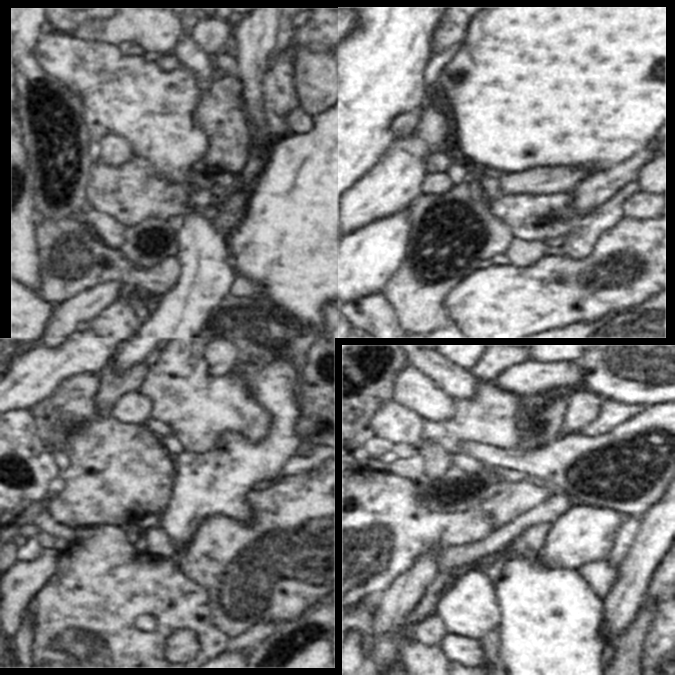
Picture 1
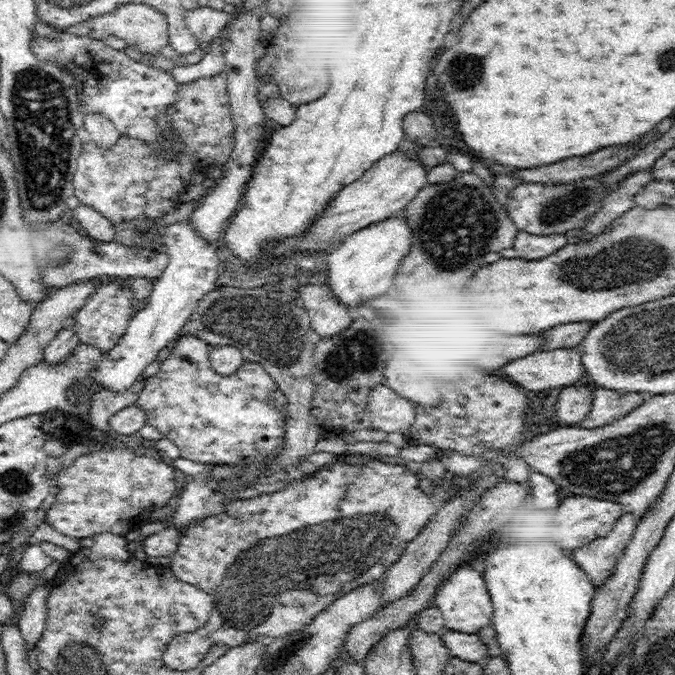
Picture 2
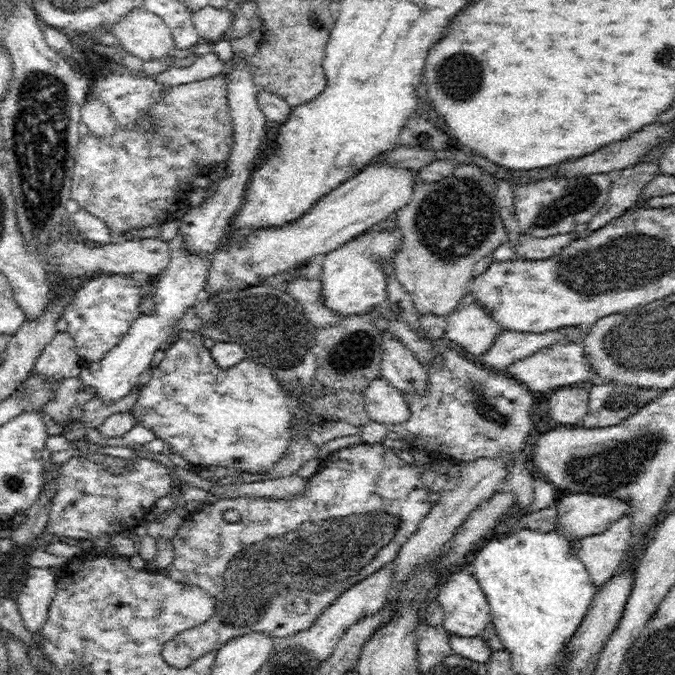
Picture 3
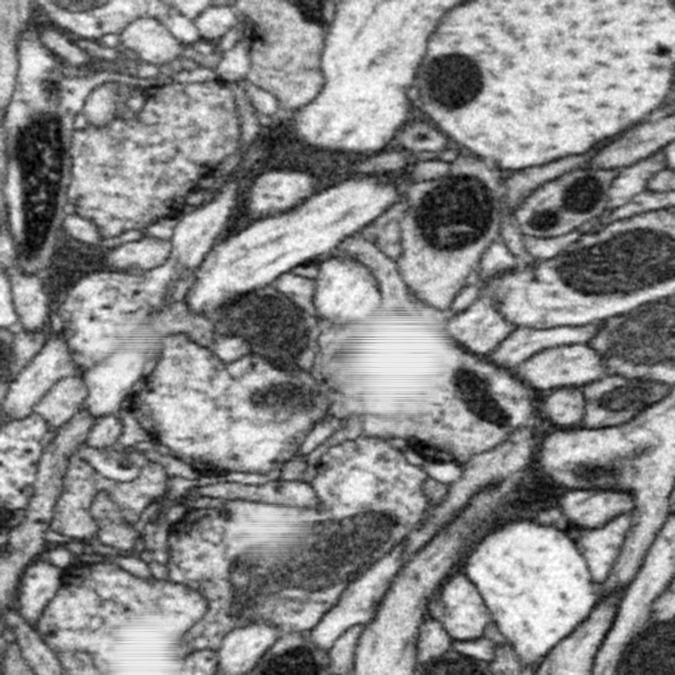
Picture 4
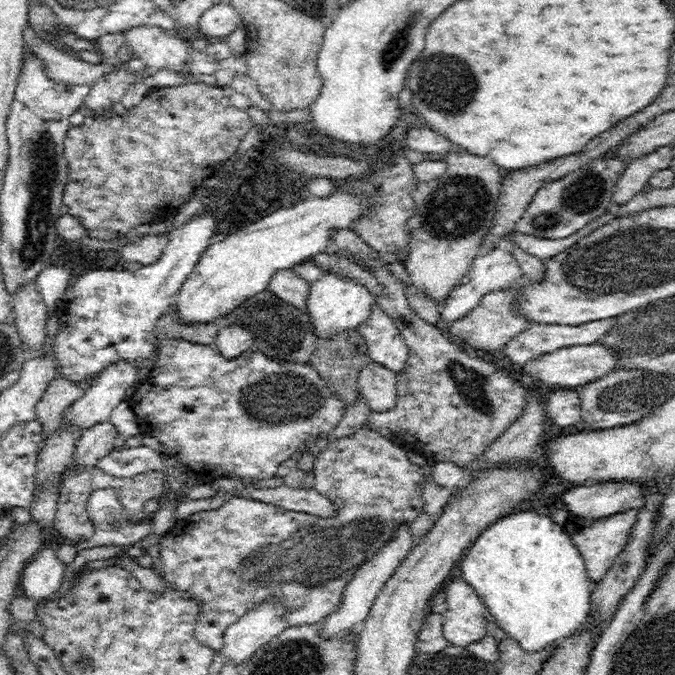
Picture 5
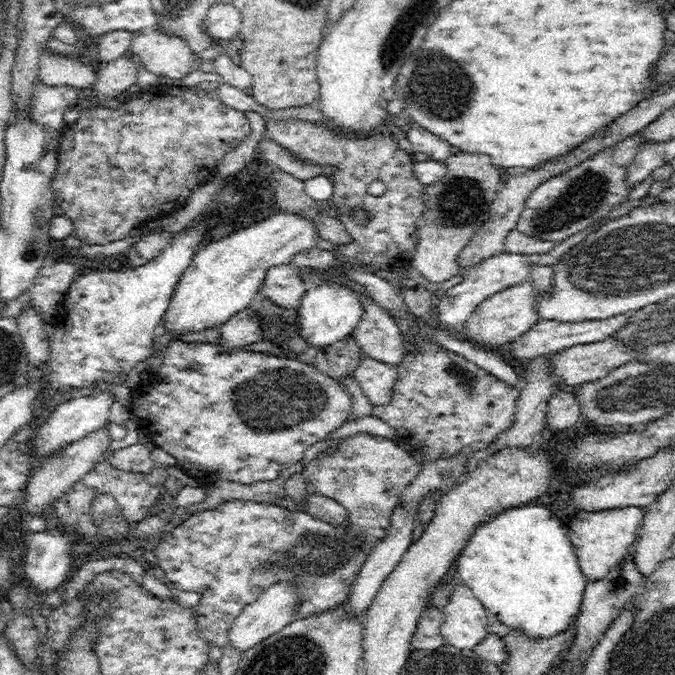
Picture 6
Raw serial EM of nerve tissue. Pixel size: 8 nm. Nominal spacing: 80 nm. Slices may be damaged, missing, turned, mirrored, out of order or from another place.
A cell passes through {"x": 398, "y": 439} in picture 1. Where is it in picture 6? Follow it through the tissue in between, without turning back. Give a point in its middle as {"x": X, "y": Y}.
{"x": 376, "y": 379}

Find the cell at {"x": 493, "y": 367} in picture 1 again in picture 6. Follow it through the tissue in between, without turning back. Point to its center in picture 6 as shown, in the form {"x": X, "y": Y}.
{"x": 548, "y": 336}

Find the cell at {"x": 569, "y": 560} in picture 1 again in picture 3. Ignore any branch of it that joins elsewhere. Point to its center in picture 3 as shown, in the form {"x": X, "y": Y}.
{"x": 579, "y": 515}

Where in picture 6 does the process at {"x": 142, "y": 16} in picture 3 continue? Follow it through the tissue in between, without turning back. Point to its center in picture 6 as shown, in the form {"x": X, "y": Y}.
{"x": 165, "y": 55}

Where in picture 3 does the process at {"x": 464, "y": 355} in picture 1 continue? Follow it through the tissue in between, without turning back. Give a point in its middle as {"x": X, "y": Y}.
{"x": 472, "y": 328}

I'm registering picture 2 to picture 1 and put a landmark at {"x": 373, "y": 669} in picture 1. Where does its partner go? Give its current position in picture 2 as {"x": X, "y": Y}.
{"x": 369, "y": 662}

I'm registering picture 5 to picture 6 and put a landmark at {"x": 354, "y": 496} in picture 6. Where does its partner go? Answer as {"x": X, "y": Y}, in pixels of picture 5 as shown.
{"x": 354, "y": 496}

